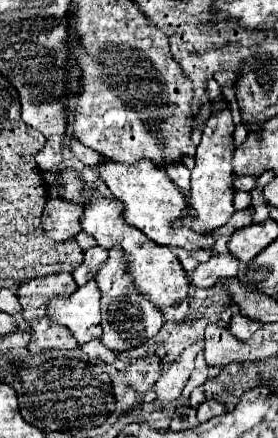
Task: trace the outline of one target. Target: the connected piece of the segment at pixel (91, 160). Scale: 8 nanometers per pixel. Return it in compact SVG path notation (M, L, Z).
M73 140L73 142L71 142L71 150L73 150L73 154L75 154L85 166L99 166L99 162L105 162L103 156L99 156L95 150L83 146L79 140Z

